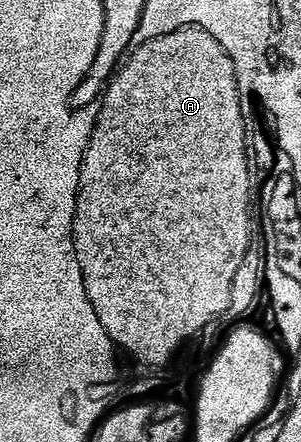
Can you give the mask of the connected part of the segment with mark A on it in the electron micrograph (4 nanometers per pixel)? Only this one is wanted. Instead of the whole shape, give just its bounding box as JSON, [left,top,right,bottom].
[74,27,250,361]

